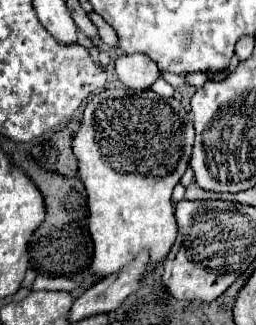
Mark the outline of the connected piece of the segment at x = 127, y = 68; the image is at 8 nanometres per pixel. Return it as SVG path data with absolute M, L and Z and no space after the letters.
M141 53L133 55L121 55L115 63L119 81L125 83L129 89L149 89L161 75L155 61L149 61L149 57Z

